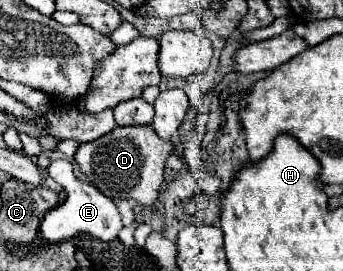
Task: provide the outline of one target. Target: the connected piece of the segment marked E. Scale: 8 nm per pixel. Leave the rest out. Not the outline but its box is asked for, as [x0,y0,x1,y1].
[39,160,123,244]

